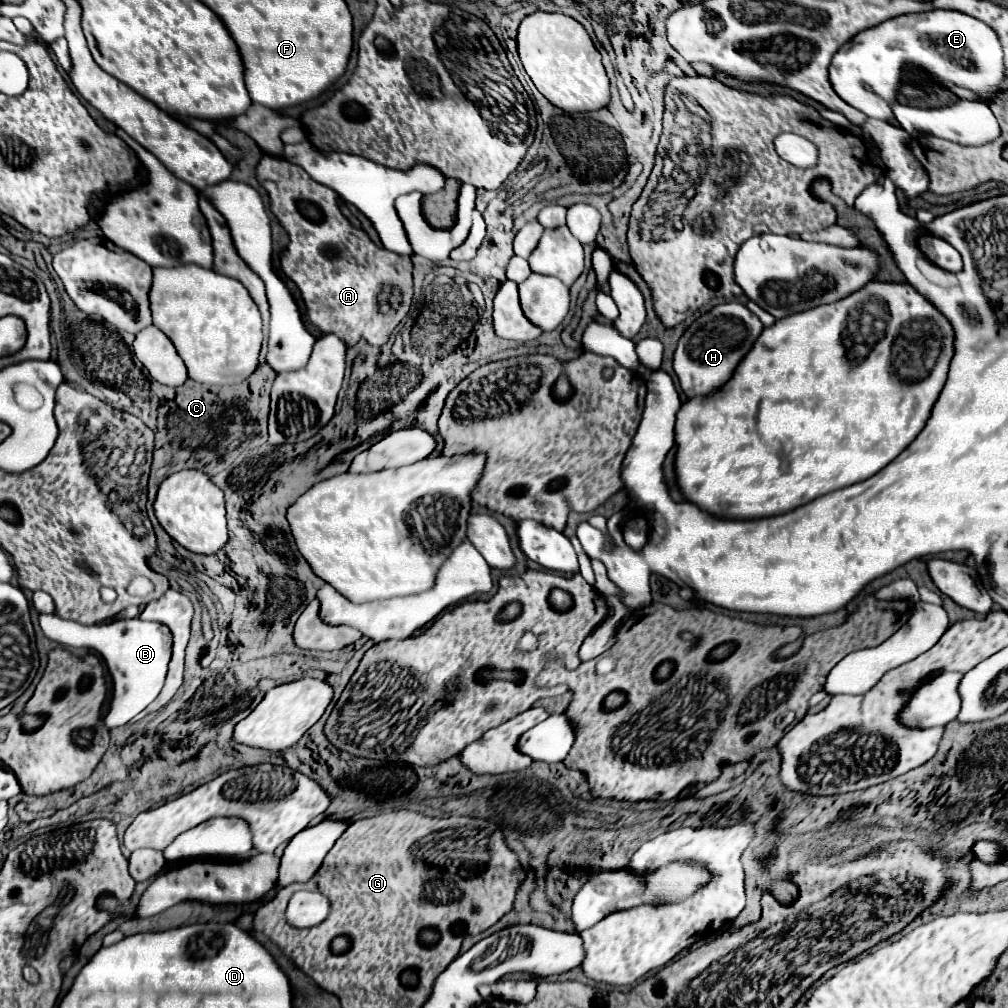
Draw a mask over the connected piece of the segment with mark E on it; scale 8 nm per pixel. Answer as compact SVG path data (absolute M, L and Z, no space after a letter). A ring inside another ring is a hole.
M957 10L901 14L863 30L837 50L829 76L835 92L847 104L855 106L869 118L893 122L891 98L897 92L897 74L907 64L941 78L945 84L965 88L985 102L995 98L1005 82L1003 50L997 32L985 22Z

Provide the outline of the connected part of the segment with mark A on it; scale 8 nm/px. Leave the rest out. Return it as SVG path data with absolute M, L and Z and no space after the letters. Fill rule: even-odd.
M263 154L255 168L255 176L269 192L271 212L291 236L289 246L281 252L281 270L301 290L309 320L325 334L339 336L347 346L351 346L351 342L357 344L359 340L383 346L393 328L409 312L413 296L411 258L375 246L365 230L353 228L341 214L333 190L311 180L301 166L287 158ZM395 274L397 280L393 280ZM385 284L403 292L403 302L399 302L393 314L383 314L381 308L375 308L379 306L377 296Z

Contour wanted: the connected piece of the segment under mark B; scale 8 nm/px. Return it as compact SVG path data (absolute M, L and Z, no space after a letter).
M39 614L39 624L47 638L65 644L69 648L89 648L103 656L113 680L113 698L109 712L103 718L107 728L117 728L131 722L141 710L145 710L161 692L171 658L173 636L167 626L159 622L145 622L141 618L115 620L95 626L83 626L71 620L63 620L57 614Z

